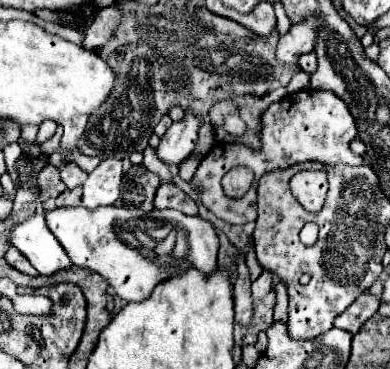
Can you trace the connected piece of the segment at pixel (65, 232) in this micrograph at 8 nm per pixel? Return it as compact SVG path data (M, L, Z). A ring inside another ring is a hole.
M62 207L46 213L46 225L54 233L54 237L62 243L68 253L72 265L86 267L102 275L110 287L114 287L116 295L124 301L144 301L150 297L154 287L174 275L178 275L176 267L162 267L140 255L136 249L126 245L116 235L116 223L132 223L138 221L140 211L136 207L98 207L94 211L86 207Z

